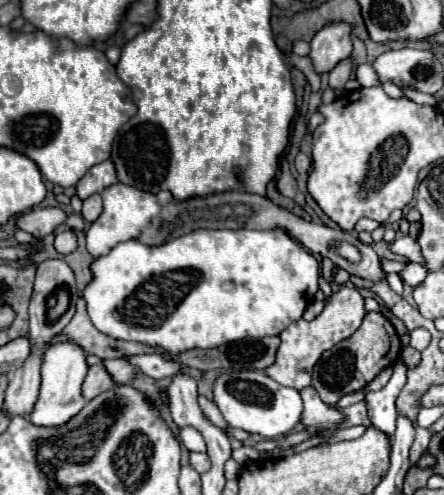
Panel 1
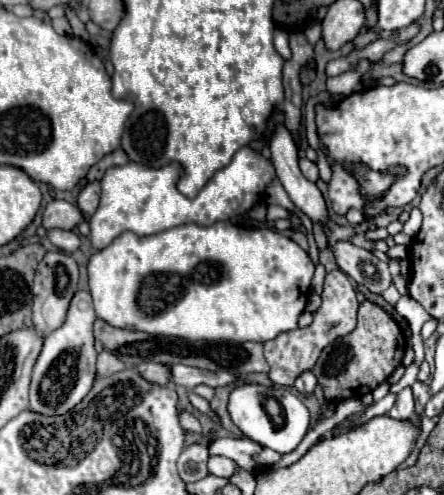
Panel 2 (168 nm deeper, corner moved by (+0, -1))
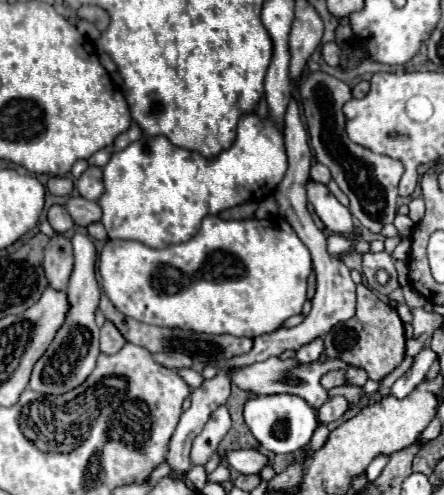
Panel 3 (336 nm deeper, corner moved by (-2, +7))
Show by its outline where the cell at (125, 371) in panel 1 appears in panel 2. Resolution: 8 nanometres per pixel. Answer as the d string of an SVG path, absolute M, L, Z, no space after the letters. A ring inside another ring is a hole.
M142 362L142 364L136 364L134 366L136 372L140 372L140 376L152 384L168 384L170 380L170 374L166 372L166 366L164 364L156 364L156 362Z

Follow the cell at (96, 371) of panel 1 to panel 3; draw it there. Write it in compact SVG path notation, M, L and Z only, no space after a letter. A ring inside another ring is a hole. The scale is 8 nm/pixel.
M106 320L104 326L100 328L100 350L104 354L116 354L116 352L120 352L120 348L124 344L126 344L126 340L120 334L120 330L110 320Z

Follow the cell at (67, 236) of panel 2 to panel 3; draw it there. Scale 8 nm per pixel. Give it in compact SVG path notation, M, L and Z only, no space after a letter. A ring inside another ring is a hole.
M62 204L50 206L50 210L48 210L48 222L52 224L52 228L54 228L56 232L62 232L62 234L68 232L68 230L74 226L70 214L66 212L66 208L64 208Z

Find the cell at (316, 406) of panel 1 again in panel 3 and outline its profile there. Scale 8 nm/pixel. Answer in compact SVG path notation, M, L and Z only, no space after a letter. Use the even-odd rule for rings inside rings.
M314 338L312 342L308 342L296 350L296 360L300 360L302 364L310 364L322 356L322 350L324 350L322 338Z

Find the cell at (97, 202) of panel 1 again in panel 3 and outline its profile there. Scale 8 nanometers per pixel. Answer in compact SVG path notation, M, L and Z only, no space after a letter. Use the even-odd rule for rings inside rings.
M90 166L76 184L80 196L84 196L86 200L98 200L104 192L104 184L102 184L102 168L98 166Z

